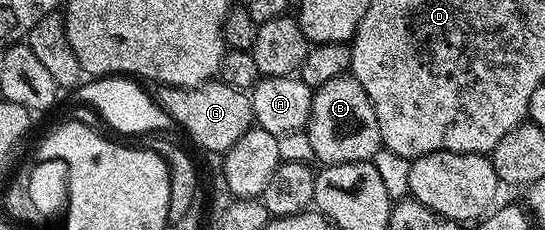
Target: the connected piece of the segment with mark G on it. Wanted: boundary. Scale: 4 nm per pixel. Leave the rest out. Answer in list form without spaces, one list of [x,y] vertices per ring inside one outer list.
[[[220,78],[208,80],[206,84],[202,84],[199,88],[170,88],[168,86],[161,86],[156,91],[155,99],[161,105],[162,110],[169,113],[172,123],[177,128],[178,126],[181,127],[203,151],[213,152],[209,154],[229,152],[231,146],[235,146],[235,142],[239,142],[239,138],[243,138],[243,134],[247,134],[247,130],[254,127],[253,107],[249,101],[250,93],[235,86],[227,86]]]

